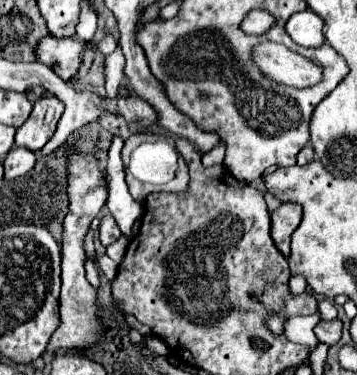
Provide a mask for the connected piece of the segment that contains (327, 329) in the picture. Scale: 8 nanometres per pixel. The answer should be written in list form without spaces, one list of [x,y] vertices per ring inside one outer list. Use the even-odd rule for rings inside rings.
[[[339,318],[329,320],[329,322],[327,322],[327,320],[321,320],[321,322],[317,324],[317,328],[315,328],[315,334],[317,334],[319,342],[323,342],[323,344],[327,344],[327,346],[337,344],[339,338],[341,338],[341,320],[339,320]]]

